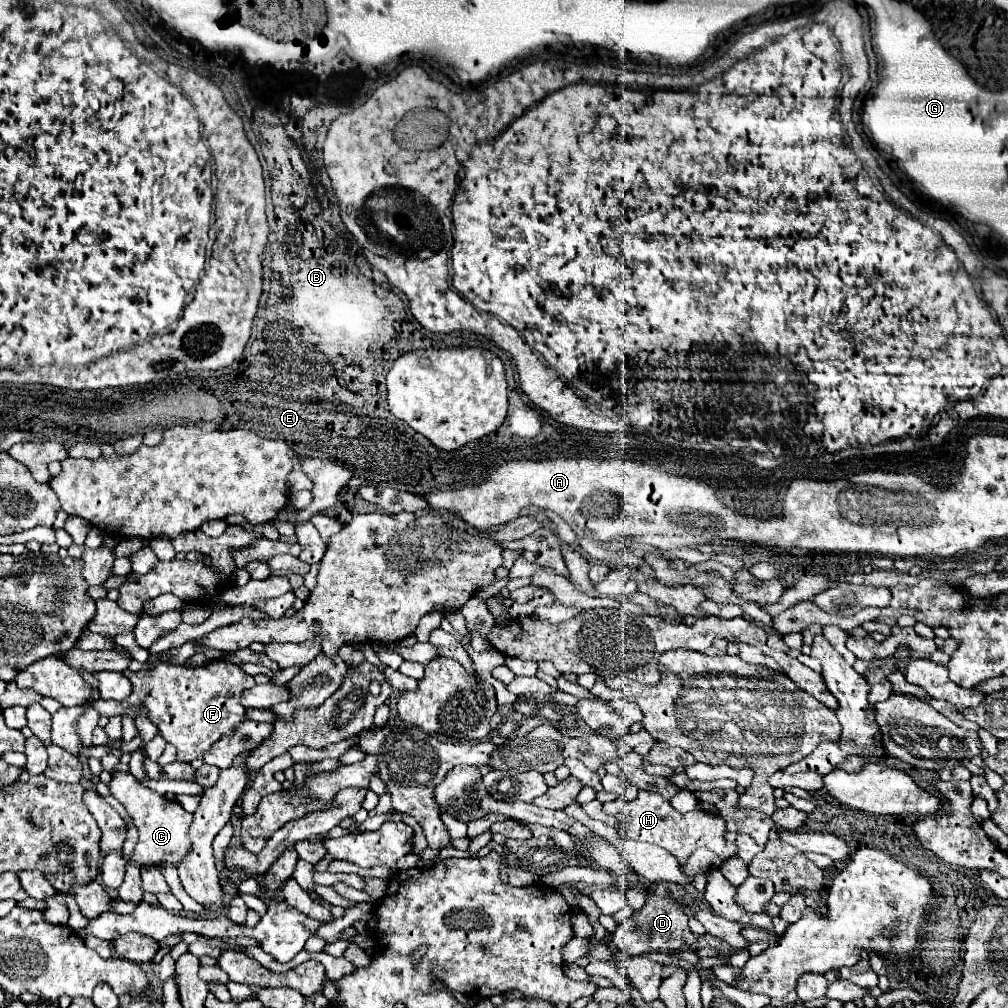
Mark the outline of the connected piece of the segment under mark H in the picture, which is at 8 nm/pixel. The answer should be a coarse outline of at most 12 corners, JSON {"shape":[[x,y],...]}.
{"shape":[[653,791],[609,801],[621,837],[659,845],[685,865],[699,847],[737,855],[721,815],[675,811]]}

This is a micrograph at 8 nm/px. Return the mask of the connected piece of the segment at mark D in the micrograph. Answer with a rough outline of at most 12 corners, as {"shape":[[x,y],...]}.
{"shape":[[647,885],[647,901],[617,925],[623,955],[733,949],[715,935],[695,935],[683,907],[685,887]]}

